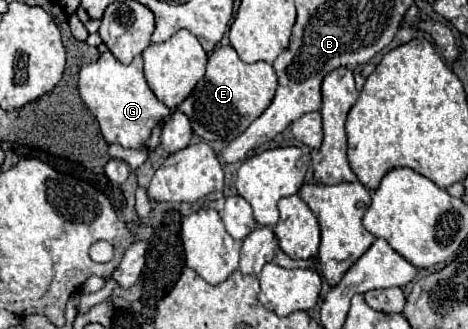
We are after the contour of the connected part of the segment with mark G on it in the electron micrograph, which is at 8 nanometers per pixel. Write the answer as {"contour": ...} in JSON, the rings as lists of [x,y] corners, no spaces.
{"contour":[[[104,52],[96,62],[82,66],[80,96],[96,116],[106,142],[116,142],[124,148],[140,148],[148,140],[152,126],[160,118],[170,116],[170,108],[166,108],[146,84],[141,55],[136,56],[132,64],[124,66],[112,56],[112,52]]]}

